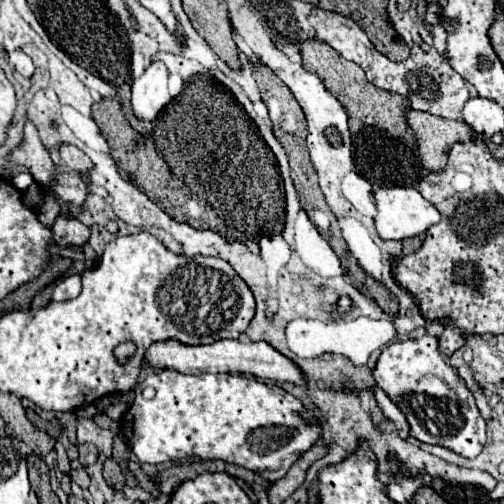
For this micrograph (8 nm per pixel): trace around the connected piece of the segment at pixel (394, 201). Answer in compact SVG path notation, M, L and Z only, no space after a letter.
M375 186L373 196L375 196L375 206L377 206L375 226L377 226L379 236L385 240L405 240L405 238L423 234L429 230L429 226L433 226L441 220L441 214L437 212L437 208L431 202L427 202L415 188L409 188L409 186L407 188L405 186L379 188L379 186Z

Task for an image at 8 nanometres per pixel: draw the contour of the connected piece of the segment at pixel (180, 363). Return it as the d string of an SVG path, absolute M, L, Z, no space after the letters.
M167 340L167 342L153 342L147 352L143 354L143 366L147 368L169 368L181 374L217 374L217 372L241 372L251 374L257 378L267 378L275 382L291 382L297 386L305 386L305 374L301 368L287 356L279 354L267 342L251 342L243 344L239 340L219 340L207 346L183 346L183 342Z

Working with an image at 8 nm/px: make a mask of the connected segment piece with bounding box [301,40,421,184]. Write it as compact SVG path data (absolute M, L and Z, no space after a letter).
M307 40L301 46L301 58L303 68L317 74L325 88L339 98L343 108L349 116L349 132L353 142L353 162L357 172L367 178L369 182L407 182L417 184L419 182L419 160L417 160L417 140L413 136L413 130L409 128L405 114L409 110L409 102L399 96L385 90L379 90L371 82L367 82L365 72L355 64L339 56L331 46L319 40Z

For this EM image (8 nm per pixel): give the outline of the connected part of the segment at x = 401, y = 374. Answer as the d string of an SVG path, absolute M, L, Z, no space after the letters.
M431 334L417 340L391 342L377 358L373 378L391 402L403 410L413 438L425 444L445 446L465 458L475 458L485 444L485 420L475 406L473 394L437 346L439 338Z

